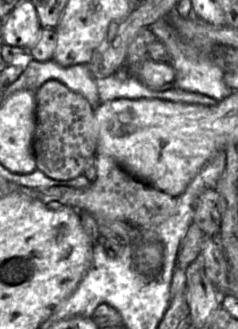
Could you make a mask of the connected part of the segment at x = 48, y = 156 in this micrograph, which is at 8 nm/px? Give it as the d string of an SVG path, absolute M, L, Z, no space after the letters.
M49 80L35 92L35 131L32 149L36 169L55 180L71 180L84 174L97 147L95 109L80 93L58 80Z

